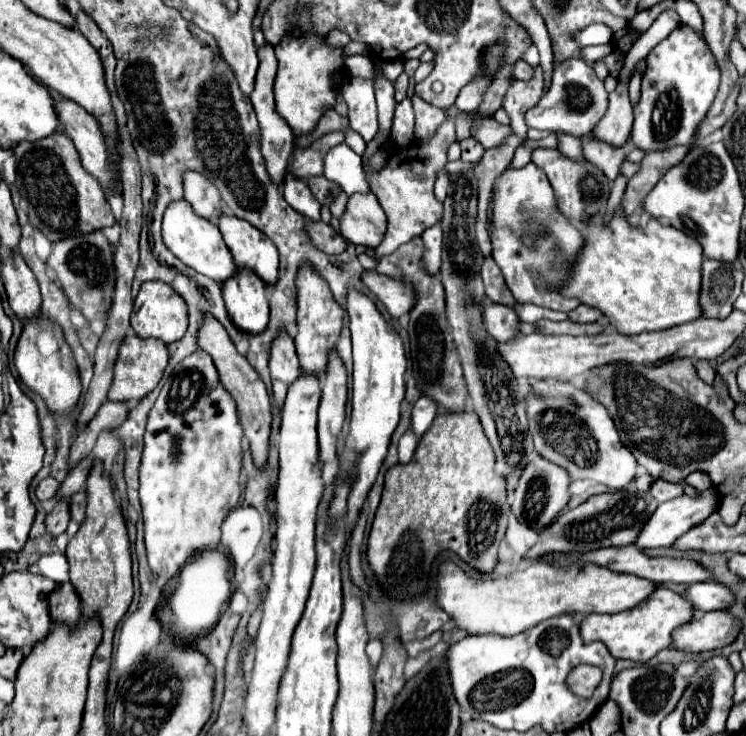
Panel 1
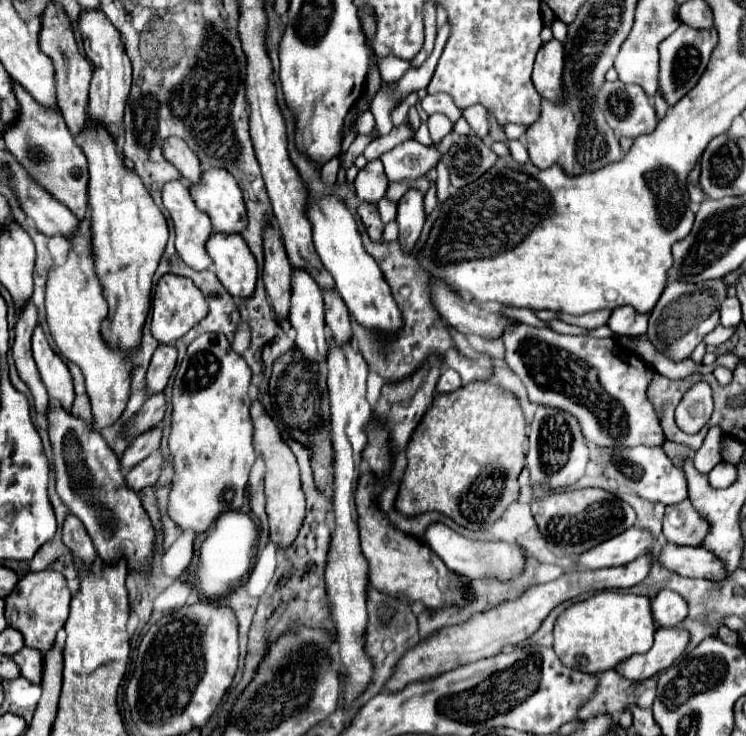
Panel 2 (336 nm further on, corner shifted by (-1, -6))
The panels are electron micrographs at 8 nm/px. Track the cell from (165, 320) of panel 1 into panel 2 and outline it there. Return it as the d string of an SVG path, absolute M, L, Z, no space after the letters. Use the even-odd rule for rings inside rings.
M164 275L154 291L152 299L152 323L150 333L160 345L172 345L176 339L184 337L196 323L200 323L208 313L208 303L202 291L188 279L178 275Z

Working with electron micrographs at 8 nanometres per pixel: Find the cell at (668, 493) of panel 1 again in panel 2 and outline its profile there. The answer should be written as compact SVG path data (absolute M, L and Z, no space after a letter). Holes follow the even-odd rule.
M680 501L668 505L664 513L664 535L674 545L698 547L710 533L710 523L690 505L690 501Z

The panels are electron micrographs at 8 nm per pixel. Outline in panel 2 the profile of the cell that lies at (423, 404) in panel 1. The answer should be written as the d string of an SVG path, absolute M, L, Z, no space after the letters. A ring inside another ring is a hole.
M446 369L440 379L438 379L438 385L436 385L436 393L452 393L460 389L460 377L456 371L452 369Z

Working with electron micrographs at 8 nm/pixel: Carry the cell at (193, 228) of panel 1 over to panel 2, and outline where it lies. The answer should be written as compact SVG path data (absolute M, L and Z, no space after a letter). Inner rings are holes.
M170 181L164 185L162 189L162 201L164 201L164 207L166 211L170 213L172 221L174 221L174 231L176 231L176 253L182 257L182 261L196 269L196 271L206 271L210 269L212 265L212 259L210 255L206 253L206 241L210 239L210 235L214 233L212 231L212 221L210 217L200 211L196 205L194 205L194 199L190 195L190 189L182 183L182 181Z

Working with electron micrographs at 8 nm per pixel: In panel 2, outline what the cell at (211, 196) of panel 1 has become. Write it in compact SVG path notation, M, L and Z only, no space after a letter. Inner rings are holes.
M170 137L164 141L162 145L164 149L164 157L178 167L178 171L182 173L184 179L190 181L190 185L198 185L198 181L202 179L202 169L200 169L200 161L198 157L192 153L192 149L186 145L186 141L178 139L178 137Z

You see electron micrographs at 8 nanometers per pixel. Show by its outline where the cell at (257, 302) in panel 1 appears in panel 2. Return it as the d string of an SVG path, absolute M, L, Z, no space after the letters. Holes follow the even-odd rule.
M214 233L206 243L206 251L214 261L218 281L232 297L246 299L254 293L258 279L256 259L242 235Z

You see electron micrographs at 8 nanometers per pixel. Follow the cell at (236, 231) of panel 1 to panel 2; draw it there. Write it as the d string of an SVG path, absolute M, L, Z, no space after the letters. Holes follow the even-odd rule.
M208 169L198 187L192 189L194 203L210 219L216 233L242 233L246 229L246 207L242 191L226 169Z

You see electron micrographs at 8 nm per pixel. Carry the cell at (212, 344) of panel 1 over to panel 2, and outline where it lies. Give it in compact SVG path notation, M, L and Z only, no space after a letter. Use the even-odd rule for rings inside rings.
M254 401L250 405L250 417L254 423L254 449L266 463L264 485L266 485L266 513L268 513L268 521L270 521L270 539L278 547L288 547L296 539L298 529L304 521L304 513L306 513L304 493L300 487L298 463L296 463L296 457L290 451L290 447L282 441L282 435L276 427L274 419L266 413L266 409L260 401Z

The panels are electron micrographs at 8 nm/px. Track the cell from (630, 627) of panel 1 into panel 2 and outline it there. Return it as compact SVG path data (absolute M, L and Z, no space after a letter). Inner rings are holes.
M600 591L584 601L570 605L554 625L554 651L558 659L584 673L600 673L616 669L632 655L646 653L656 633L650 617L650 599L642 595L626 595L616 591Z

